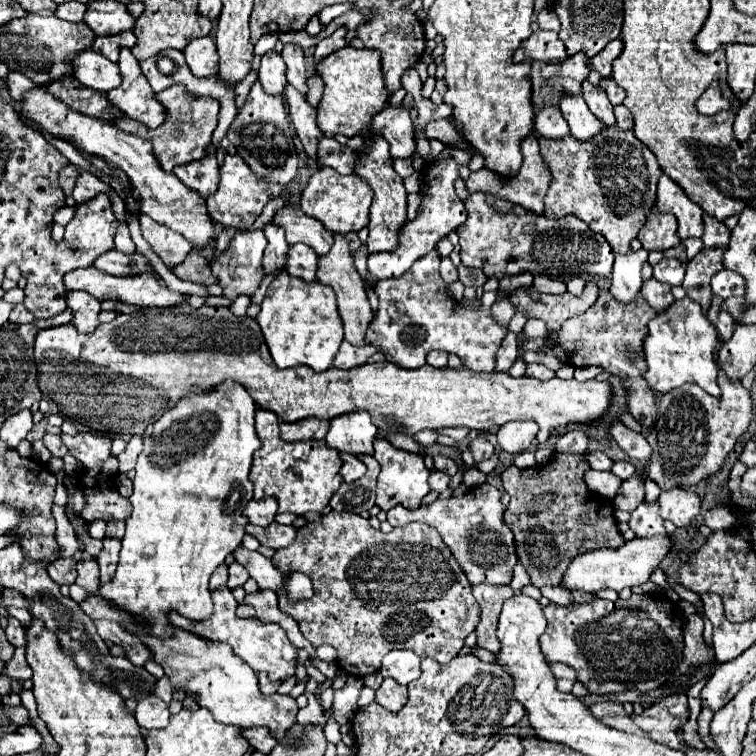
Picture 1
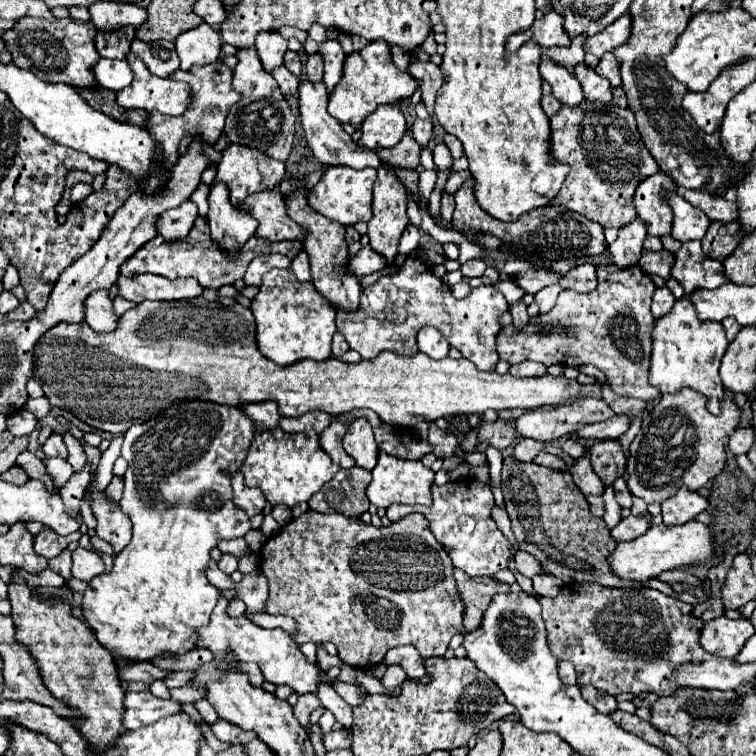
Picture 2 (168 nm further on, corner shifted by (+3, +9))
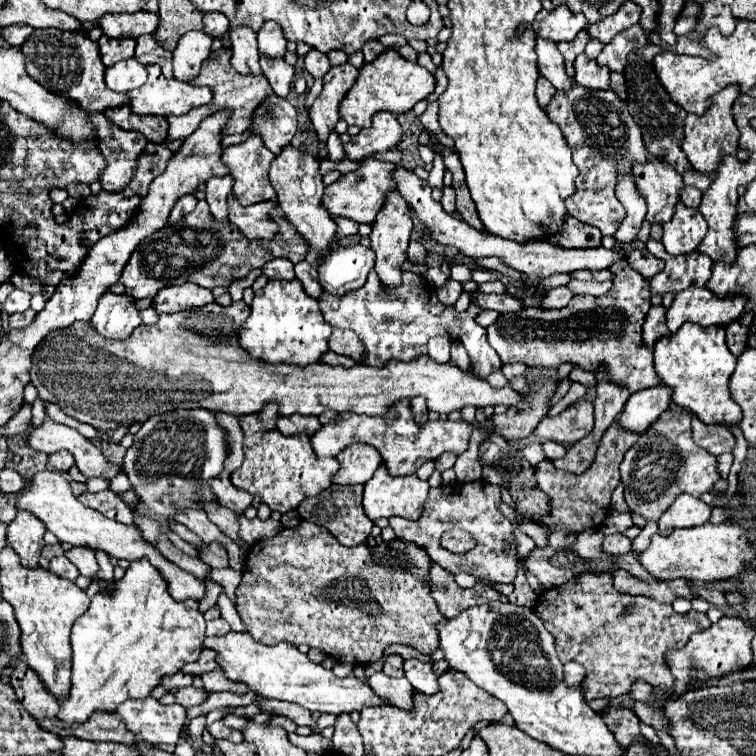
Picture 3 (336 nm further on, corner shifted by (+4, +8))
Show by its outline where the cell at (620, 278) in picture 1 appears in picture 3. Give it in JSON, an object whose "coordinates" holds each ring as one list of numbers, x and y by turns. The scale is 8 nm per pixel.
{"coordinates":[[632,173,620,175,618,185,616,185,616,197,624,205,626,217,624,217,624,221,618,227,614,237,616,237,618,243,632,243,634,237,638,235,638,231,640,231,644,217,646,217,646,201,638,193]]}

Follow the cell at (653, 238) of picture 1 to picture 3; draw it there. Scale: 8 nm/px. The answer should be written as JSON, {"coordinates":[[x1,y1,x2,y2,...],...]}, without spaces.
{"coordinates":[[648,157,646,163,632,165,640,195,648,203,646,219,650,223,664,223,672,219,674,207,680,201,678,189,684,185,682,175,666,161]]}

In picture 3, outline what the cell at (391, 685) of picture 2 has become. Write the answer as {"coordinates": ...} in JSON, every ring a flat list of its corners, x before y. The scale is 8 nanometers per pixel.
{"coordinates":[[392,653,392,655,388,655,388,657,384,659,384,667,382,667,382,671,384,671,388,677,404,677,402,663,404,663,404,659,402,659,400,655]]}

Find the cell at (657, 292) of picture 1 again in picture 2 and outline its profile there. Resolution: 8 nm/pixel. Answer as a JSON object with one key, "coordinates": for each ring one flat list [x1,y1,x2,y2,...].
{"coordinates":[[661,286,655,290,653,294,653,304,651,304,651,312,653,312,653,318,657,316,665,316,669,312,669,308,673,306,675,302,675,296,671,294,671,290,667,286]]}

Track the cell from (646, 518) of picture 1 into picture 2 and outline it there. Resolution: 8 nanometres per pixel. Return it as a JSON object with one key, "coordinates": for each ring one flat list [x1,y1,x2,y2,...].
{"coordinates":[[639,514,639,516,627,516,621,518,621,522,611,530,611,534,615,534,617,542,625,542,625,540,633,540,635,536,641,536,647,528,651,526,651,514]]}

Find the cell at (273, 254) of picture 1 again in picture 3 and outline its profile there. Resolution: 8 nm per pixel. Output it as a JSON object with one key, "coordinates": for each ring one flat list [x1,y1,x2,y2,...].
{"coordinates":[[272,259,268,261,264,267,262,267,264,275,270,277,270,279,286,279,286,281,292,281,296,275,294,275,294,265,292,261,288,259]]}

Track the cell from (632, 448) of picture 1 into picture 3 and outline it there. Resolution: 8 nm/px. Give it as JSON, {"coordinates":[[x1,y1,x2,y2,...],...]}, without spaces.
{"coordinates":[[578,401,576,405,568,407,564,413,556,417,544,417,534,429,534,435,540,439,558,441,562,445,572,445,584,439,592,431,592,427,594,427,592,403]]}

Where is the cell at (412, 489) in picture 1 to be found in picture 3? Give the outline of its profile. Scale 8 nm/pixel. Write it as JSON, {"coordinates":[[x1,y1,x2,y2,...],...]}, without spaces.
{"coordinates":[[380,465,364,485,364,511,370,521,394,515,416,521,422,515,428,491,428,481,420,481,416,475,390,477]]}

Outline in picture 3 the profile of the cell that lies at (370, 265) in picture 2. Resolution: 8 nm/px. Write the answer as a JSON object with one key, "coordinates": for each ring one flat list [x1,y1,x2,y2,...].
{"coordinates":[[360,243,352,247,336,247,318,267,318,283,326,293,346,295,364,287,372,267,374,253,370,247]]}

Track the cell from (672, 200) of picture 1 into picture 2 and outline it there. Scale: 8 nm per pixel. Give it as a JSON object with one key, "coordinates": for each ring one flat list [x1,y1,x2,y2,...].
{"coordinates":[[667,192,667,204,673,208,673,232,671,236,675,240,687,242,687,240,701,240,707,232,707,226,711,220,695,206,691,206,681,194]]}

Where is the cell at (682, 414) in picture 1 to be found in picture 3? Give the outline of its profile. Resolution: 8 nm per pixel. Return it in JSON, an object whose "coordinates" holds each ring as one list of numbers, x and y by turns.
{"coordinates":[[668,409,654,425,650,425,650,429,646,429,644,435,640,435,638,443,626,451,620,463,626,503,632,513,642,515,646,521,658,521,680,493,702,497,720,479,716,471,716,457,708,455,708,451,700,449,692,441,690,419,692,413,688,411,674,413]]}

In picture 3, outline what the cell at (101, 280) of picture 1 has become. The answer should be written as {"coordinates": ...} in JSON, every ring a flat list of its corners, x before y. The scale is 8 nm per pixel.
{"coordinates":[[188,283,188,285,180,285,180,287,162,289,154,297,154,309,158,313,176,313,176,311,194,309,194,307,204,307,212,301,214,301,214,295,210,289]]}

